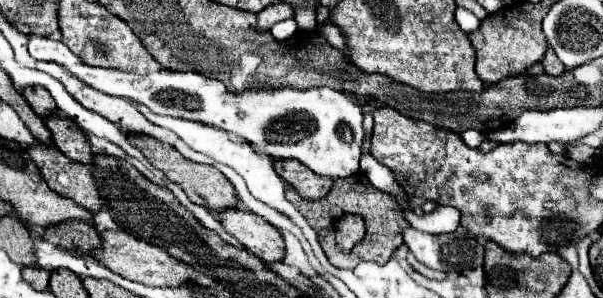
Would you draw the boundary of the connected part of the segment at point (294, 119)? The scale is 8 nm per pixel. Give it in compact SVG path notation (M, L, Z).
M32 37L28 43L28 51L38 61L52 61L62 67L66 67L72 75L76 75L80 81L90 85L96 91L102 91L106 95L132 99L138 103L144 103L150 111L160 115L172 115L182 117L188 121L198 121L204 125L212 125L218 129L224 129L228 133L234 133L238 137L244 137L250 145L254 145L258 151L272 155L276 159L298 159L308 169L312 169L318 175L326 175L332 179L342 179L358 173L358 161L360 161L360 145L364 139L364 127L362 127L362 107L354 103L344 93L338 93L330 87L314 87L314 89L248 89L244 93L232 93L226 89L222 81L208 79L200 73L180 73L180 71L168 71L162 69L160 73L122 73L118 69L102 69L82 63L78 55L74 55L68 45L62 41L54 41L50 37Z

